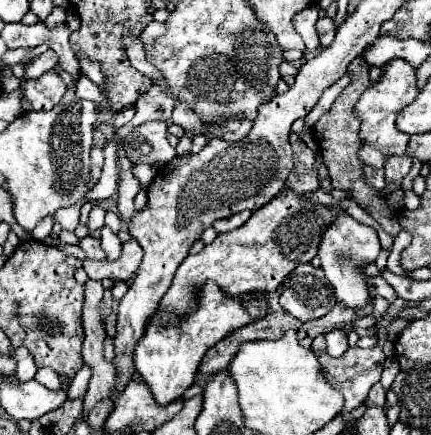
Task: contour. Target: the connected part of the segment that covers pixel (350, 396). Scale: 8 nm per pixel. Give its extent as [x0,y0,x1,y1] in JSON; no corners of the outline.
[317,332,385,414]

